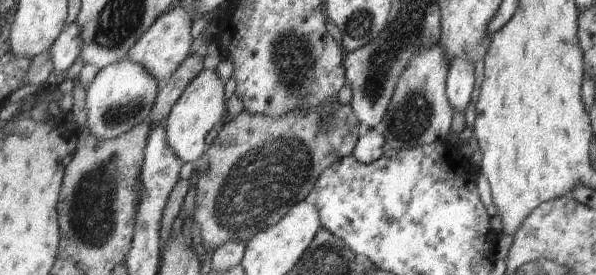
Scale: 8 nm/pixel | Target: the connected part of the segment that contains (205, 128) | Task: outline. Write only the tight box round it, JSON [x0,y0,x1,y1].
[165,70,225,164]

